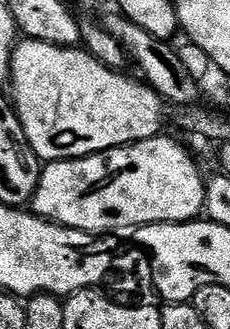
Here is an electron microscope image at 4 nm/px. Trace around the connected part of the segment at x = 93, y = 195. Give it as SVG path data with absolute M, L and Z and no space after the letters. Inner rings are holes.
M159 136L143 142L132 142L129 146L118 146L114 150L105 150L99 154L89 154L87 158L71 158L69 162L48 162L42 167L42 175L32 199L33 213L47 222L56 222L73 230L86 230L95 236L102 236L105 230L126 230L140 226L151 226L153 222L188 222L197 219L203 213L206 204L207 179L202 178L202 170L194 163L194 158L174 138Z

